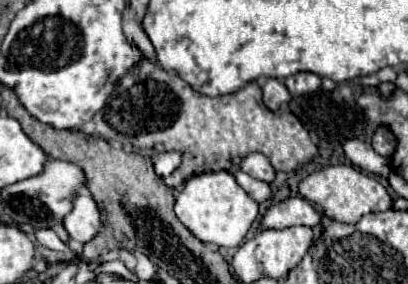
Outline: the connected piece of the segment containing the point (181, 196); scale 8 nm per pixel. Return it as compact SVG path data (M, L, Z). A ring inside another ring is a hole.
M218 171L190 177L176 197L174 211L182 225L186 225L200 241L218 247L238 247L258 217L258 203L236 183L232 173Z

